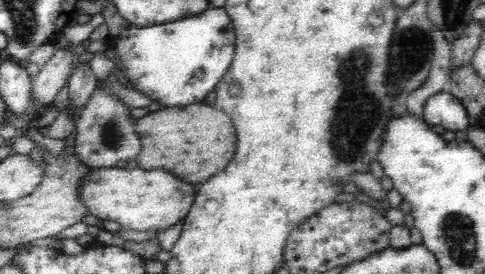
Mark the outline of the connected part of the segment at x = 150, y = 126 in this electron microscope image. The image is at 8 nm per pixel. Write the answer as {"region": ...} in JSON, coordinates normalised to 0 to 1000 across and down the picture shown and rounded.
{"region":[[[396,380],[375,401],[330,401],[293,423],[276,482],[289,504],[289,555],[280,591],[289,613],[334,613],[379,664],[421,664],[445,628],[462,620],[487,547],[487,482],[478,438],[425,380]]]}

